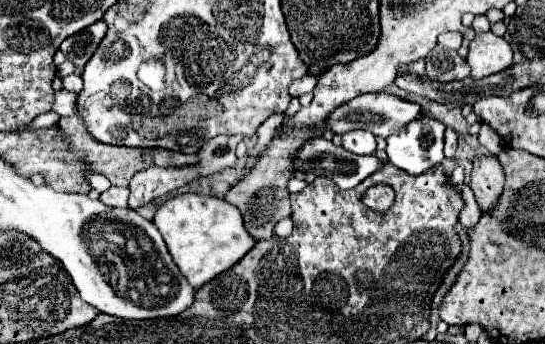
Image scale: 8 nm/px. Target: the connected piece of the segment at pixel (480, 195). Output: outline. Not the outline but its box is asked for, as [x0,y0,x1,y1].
[471,157,503,211]

